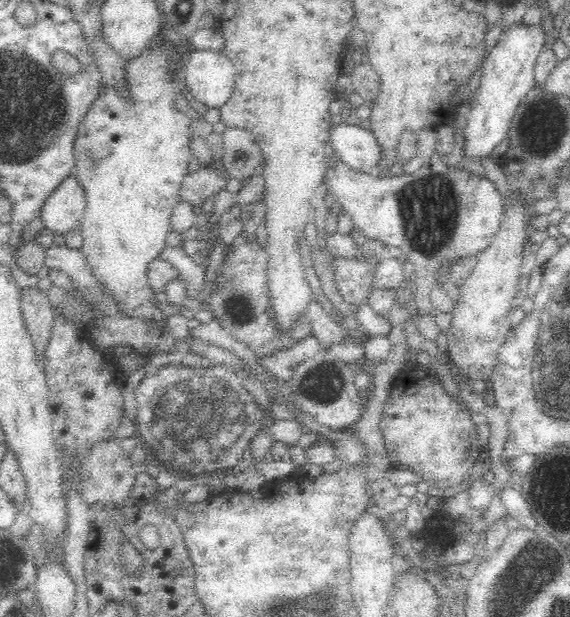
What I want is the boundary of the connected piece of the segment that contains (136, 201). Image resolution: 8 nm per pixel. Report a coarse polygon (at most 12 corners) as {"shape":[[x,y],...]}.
{"shape":[[165,42],[85,114],[80,251],[163,330],[149,267],[191,159]]}

